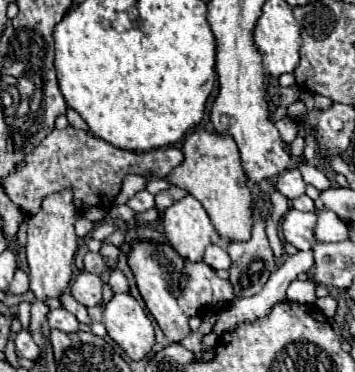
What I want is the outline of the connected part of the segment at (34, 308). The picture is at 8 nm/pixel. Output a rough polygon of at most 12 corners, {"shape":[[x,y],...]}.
{"shape":[[71,188],[43,198],[27,222],[31,336],[73,274],[79,210]]}

